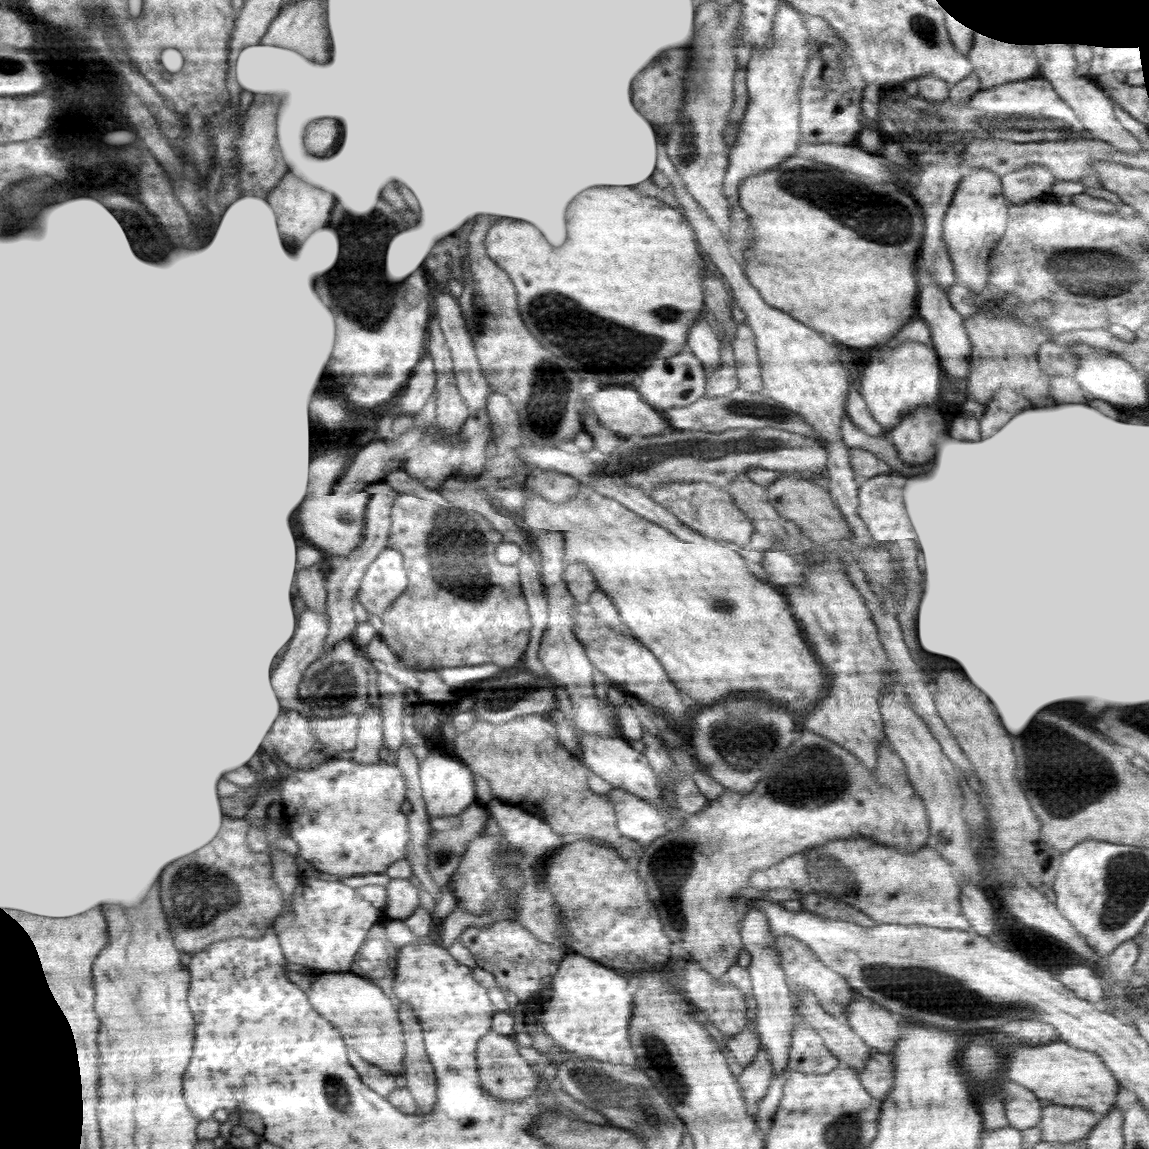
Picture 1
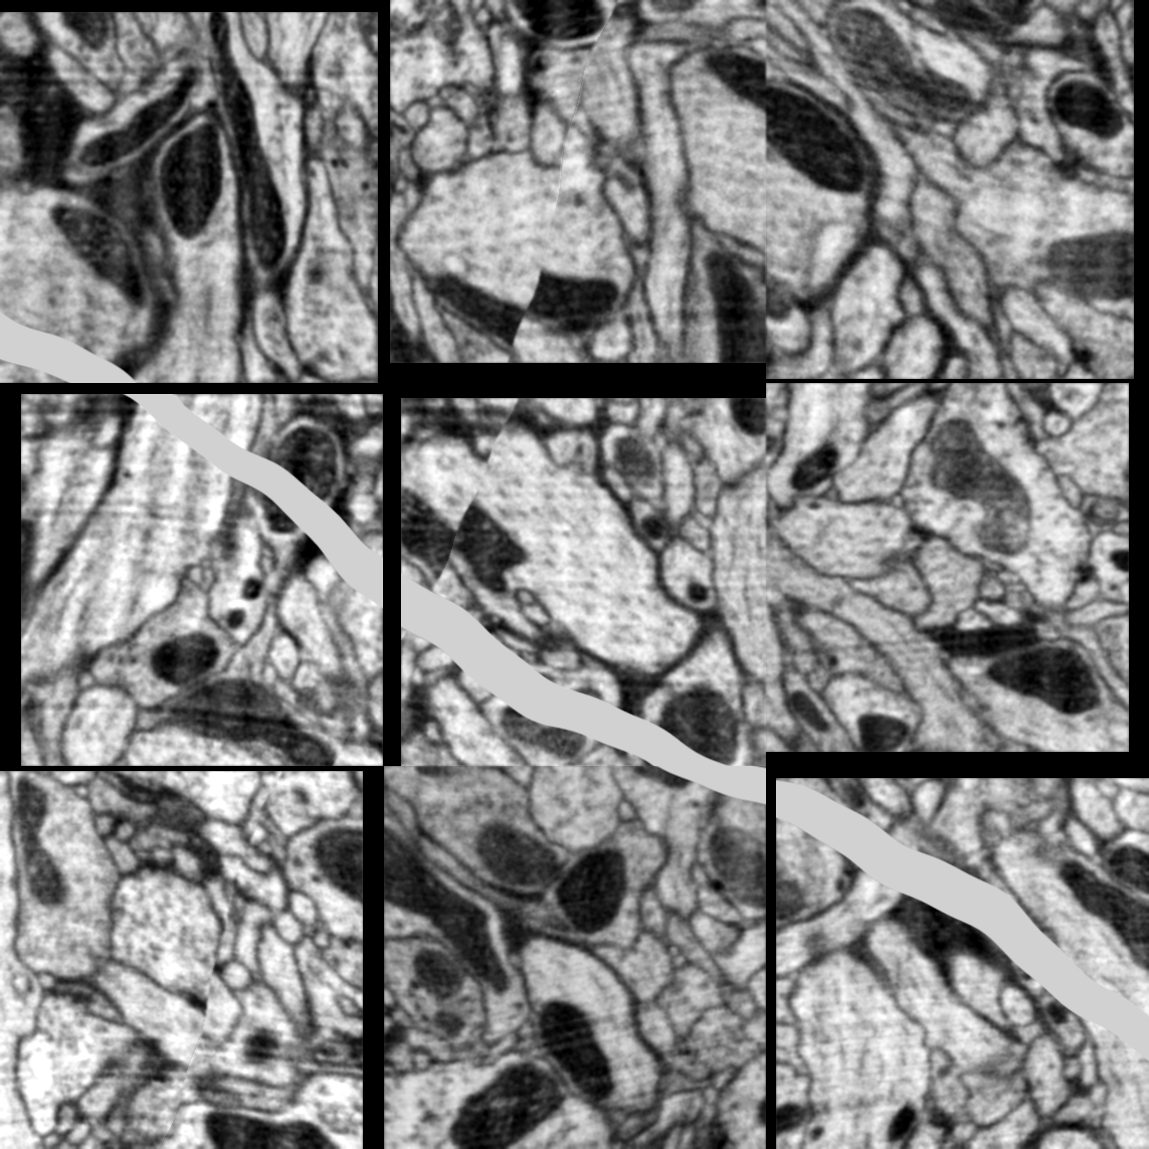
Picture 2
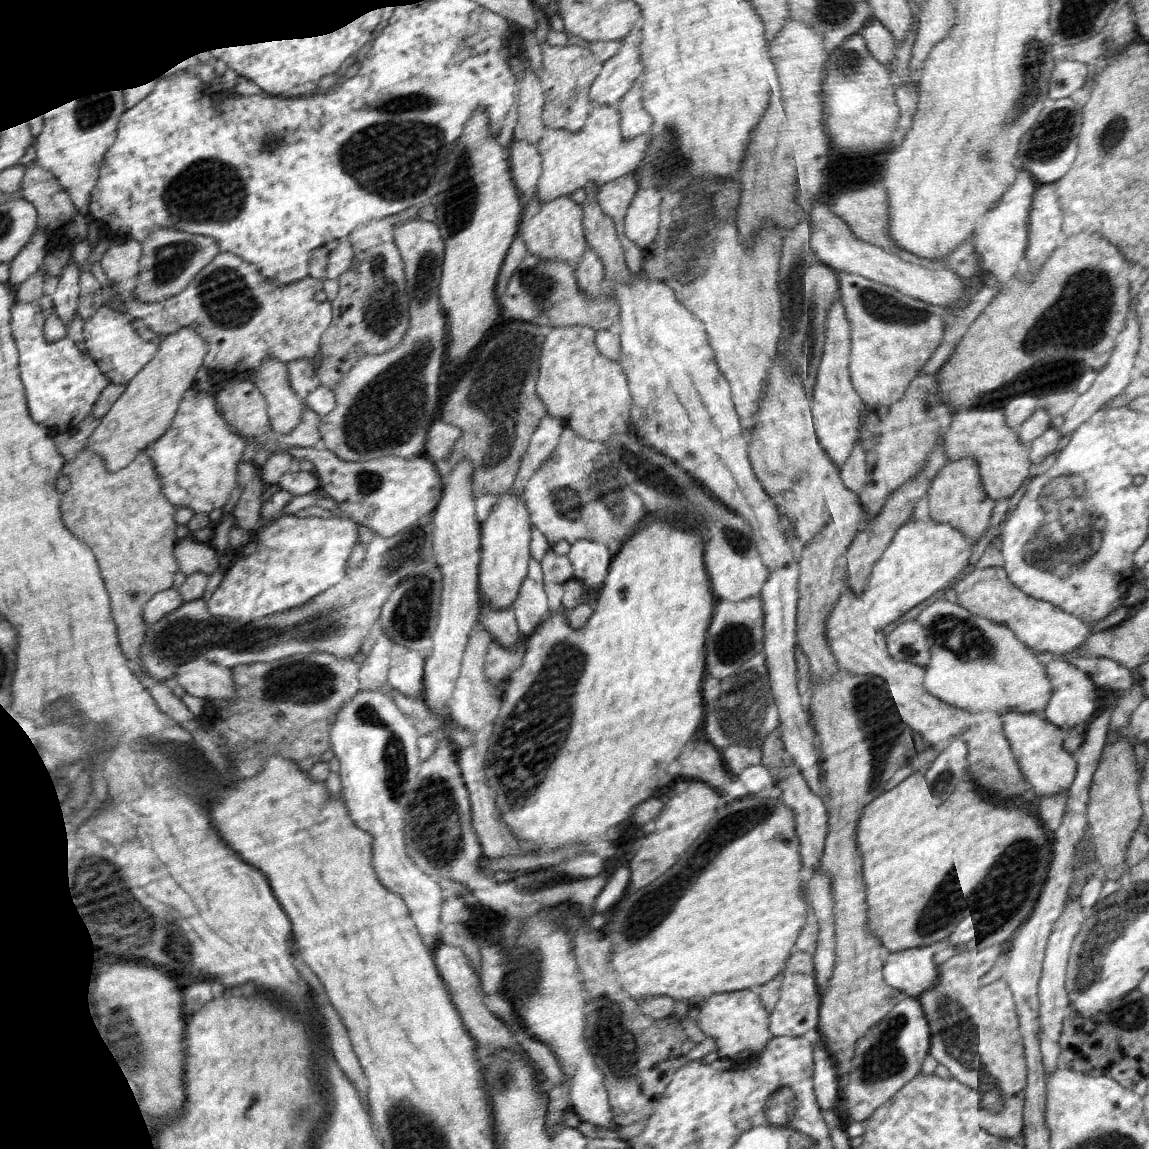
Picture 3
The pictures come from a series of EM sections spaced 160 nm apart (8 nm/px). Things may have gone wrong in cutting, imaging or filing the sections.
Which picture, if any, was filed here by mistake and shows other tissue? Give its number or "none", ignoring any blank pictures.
none

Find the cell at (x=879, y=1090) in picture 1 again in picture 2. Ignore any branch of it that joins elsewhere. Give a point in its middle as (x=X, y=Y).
(x=780, y=1041)

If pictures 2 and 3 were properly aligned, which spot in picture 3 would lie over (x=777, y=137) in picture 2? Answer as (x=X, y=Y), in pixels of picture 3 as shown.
(x=993, y=879)

